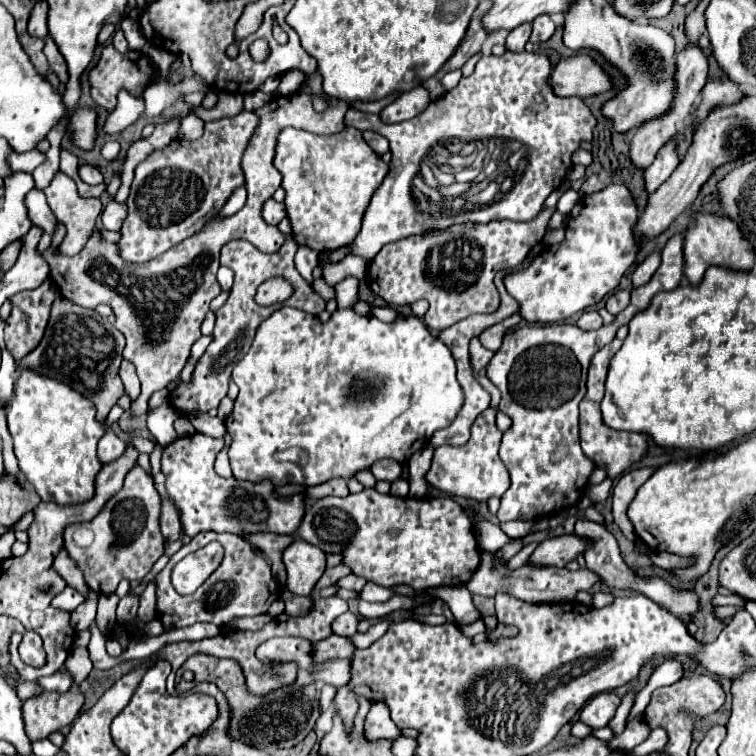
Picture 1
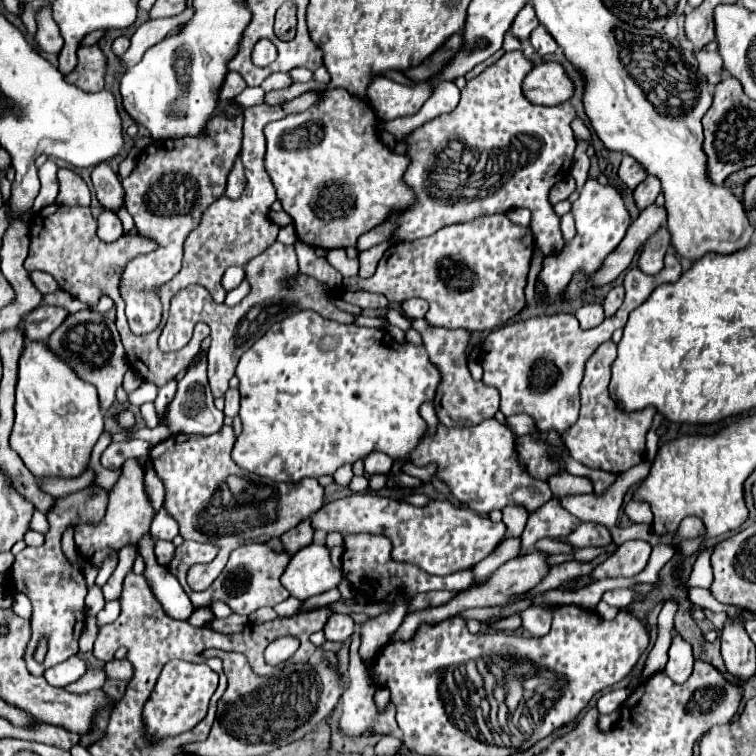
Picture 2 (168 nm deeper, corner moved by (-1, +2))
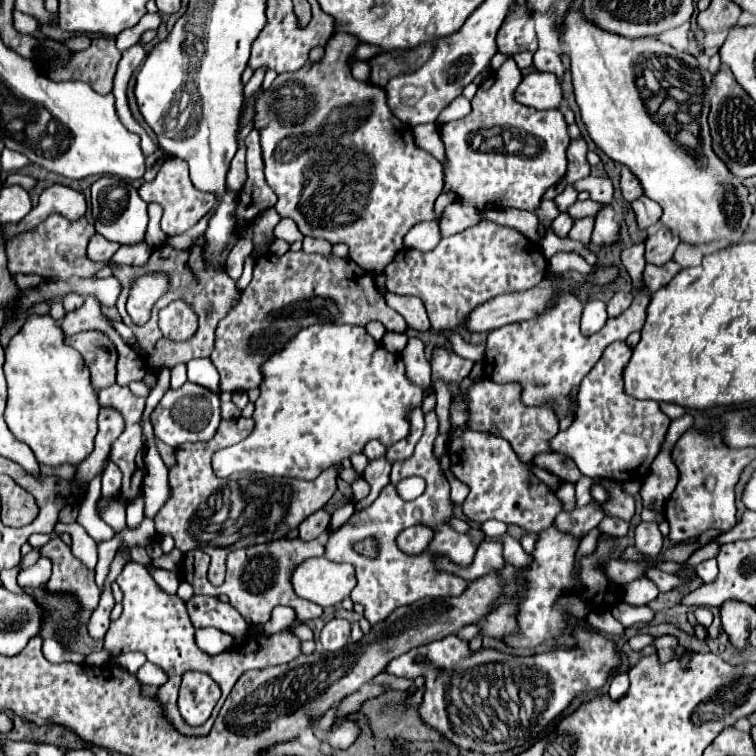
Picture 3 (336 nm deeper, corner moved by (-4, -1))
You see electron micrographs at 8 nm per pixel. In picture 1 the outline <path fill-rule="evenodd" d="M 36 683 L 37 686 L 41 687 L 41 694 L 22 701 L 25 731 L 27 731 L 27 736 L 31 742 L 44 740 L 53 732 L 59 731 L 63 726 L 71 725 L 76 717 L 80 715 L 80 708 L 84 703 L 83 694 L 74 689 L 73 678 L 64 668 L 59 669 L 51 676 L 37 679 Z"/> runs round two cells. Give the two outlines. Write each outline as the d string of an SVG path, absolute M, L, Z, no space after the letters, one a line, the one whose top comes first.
M62 668L55 674L48 677L41 677L36 680L37 686L41 687L41 691L51 691L65 693L65 691L72 691L75 688L73 678L69 672Z
M80 691L45 692L22 701L25 731L31 742L44 740L80 715L84 697Z

